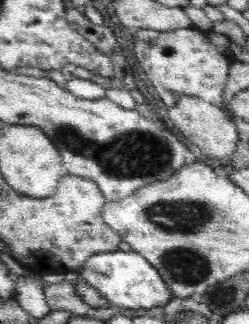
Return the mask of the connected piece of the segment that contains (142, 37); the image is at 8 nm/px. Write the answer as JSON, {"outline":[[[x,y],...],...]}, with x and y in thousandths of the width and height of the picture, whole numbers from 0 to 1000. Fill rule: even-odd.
{"outline":[[[791,80],[727,83],[695,96],[538,93],[542,170],[675,336],[755,293],[795,299],[871,327],[904,355],[932,358],[924,327],[904,324],[896,281],[912,250],[928,176],[896,173],[839,120],[843,96],[807,96]]]}

